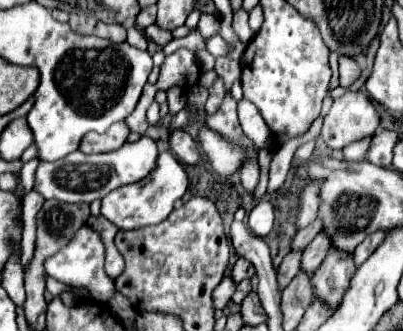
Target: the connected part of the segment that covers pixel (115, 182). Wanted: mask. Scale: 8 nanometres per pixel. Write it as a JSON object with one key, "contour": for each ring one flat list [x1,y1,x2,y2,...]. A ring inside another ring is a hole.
{"contour":[[141,136,137,142,123,144,117,152,107,154,83,154,81,150,55,160,55,162,39,162,35,172,35,186,33,190,39,192,43,198,55,198,61,202,85,202,91,204,93,200,105,198,111,190,139,182,145,178,157,160,157,144,155,140]]}

